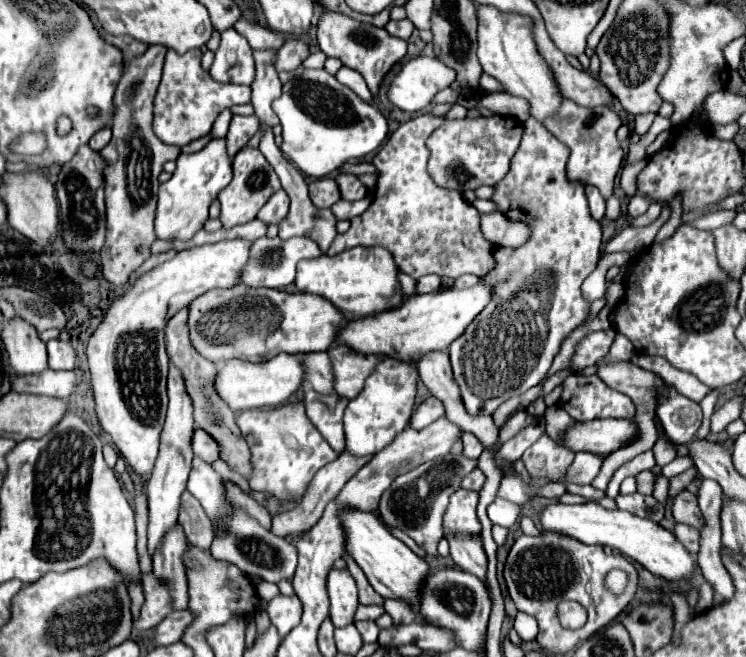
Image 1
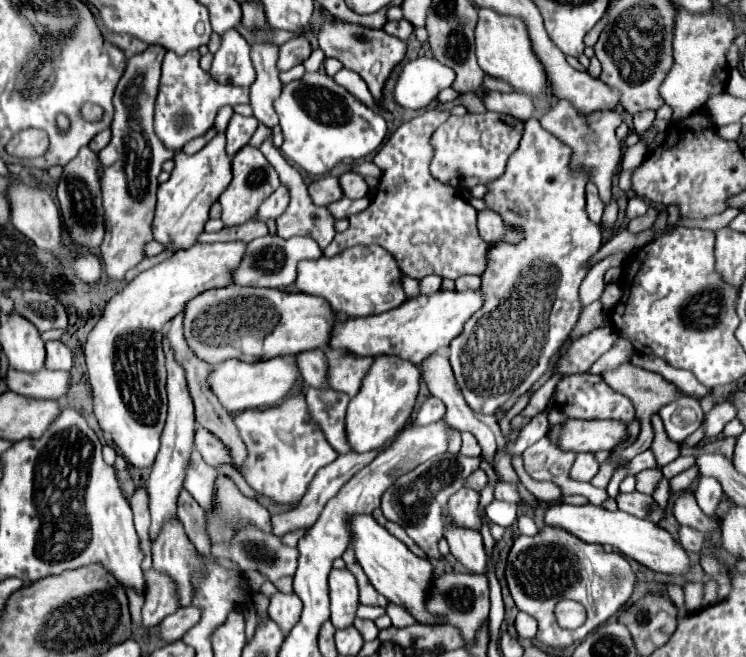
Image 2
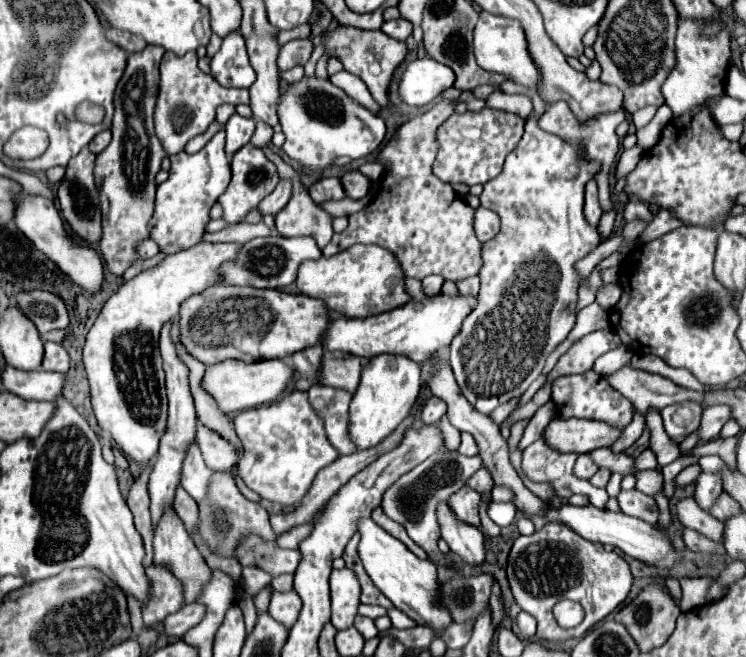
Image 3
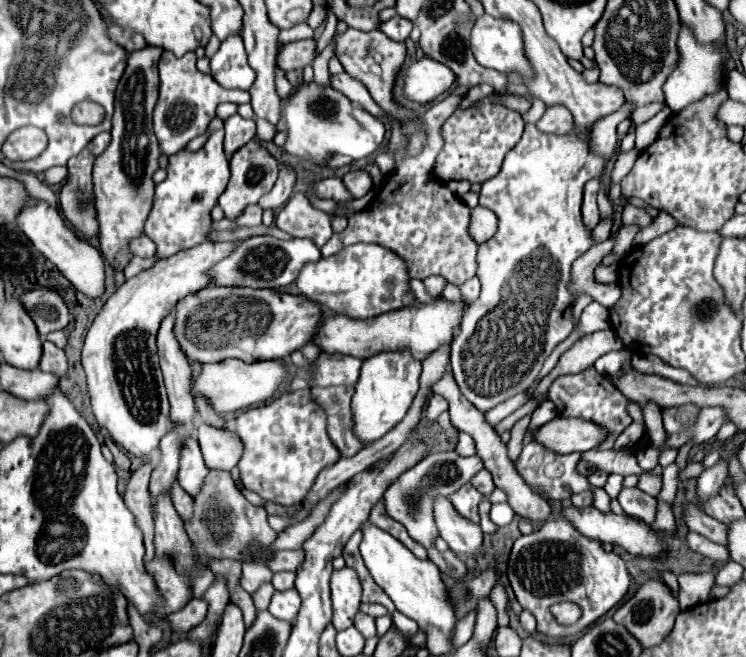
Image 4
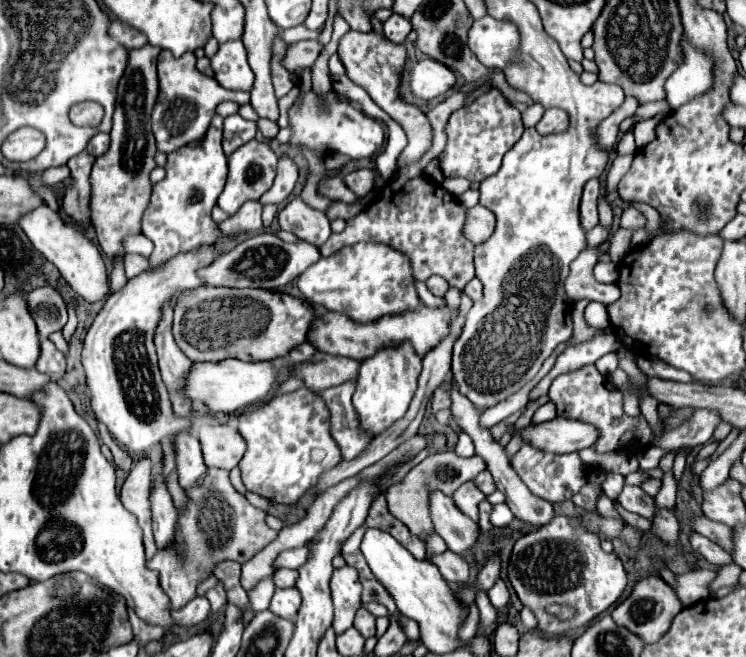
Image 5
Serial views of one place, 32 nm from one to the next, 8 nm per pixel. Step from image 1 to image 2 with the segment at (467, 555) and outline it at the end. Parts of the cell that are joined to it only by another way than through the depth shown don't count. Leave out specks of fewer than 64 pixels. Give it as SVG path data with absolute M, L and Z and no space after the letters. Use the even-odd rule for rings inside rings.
M444 528L444 538L450 544L450 554L472 574L484 574L486 572L486 550L482 544L482 536L476 530L464 530L464 528Z

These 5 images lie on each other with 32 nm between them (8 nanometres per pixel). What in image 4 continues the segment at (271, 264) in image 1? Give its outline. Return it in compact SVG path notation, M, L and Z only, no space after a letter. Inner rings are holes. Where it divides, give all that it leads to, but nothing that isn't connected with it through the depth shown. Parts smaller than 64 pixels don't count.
M254 236L242 242L232 256L224 258L212 268L212 284L218 286L252 286L252 288L280 288L288 286L296 280L298 272L306 262L320 260L320 248L312 244L312 240L292 238L292 240L278 240L274 236Z

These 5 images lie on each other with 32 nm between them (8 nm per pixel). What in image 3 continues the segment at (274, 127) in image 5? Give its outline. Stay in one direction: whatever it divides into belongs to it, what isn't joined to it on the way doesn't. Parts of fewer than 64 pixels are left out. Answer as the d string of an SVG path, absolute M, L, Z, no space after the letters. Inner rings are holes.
M258 122L258 128L256 128L250 144L254 144L254 146L260 148L260 146L264 146L264 142L268 142L268 140L272 140L272 128L270 128L268 124L264 124L264 122Z

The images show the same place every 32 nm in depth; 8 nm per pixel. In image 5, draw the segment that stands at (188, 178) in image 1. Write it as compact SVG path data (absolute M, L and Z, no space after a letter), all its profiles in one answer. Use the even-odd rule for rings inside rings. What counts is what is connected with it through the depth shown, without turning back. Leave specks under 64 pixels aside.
M208 128L198 148L184 146L168 154L166 178L154 184L150 206L144 214L142 234L154 242L150 266L158 266L180 252L190 252L202 244L214 244L220 236L210 212L224 190L228 160L222 152L222 130Z

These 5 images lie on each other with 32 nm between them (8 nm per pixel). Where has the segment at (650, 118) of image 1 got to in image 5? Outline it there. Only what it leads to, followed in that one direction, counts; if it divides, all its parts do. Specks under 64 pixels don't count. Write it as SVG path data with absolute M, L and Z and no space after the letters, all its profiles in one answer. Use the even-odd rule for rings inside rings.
M666 100L651 102L648 104L641 105L636 113L635 116L639 121L646 120L649 118L654 117L657 114L665 114L670 112L670 106L666 102Z

